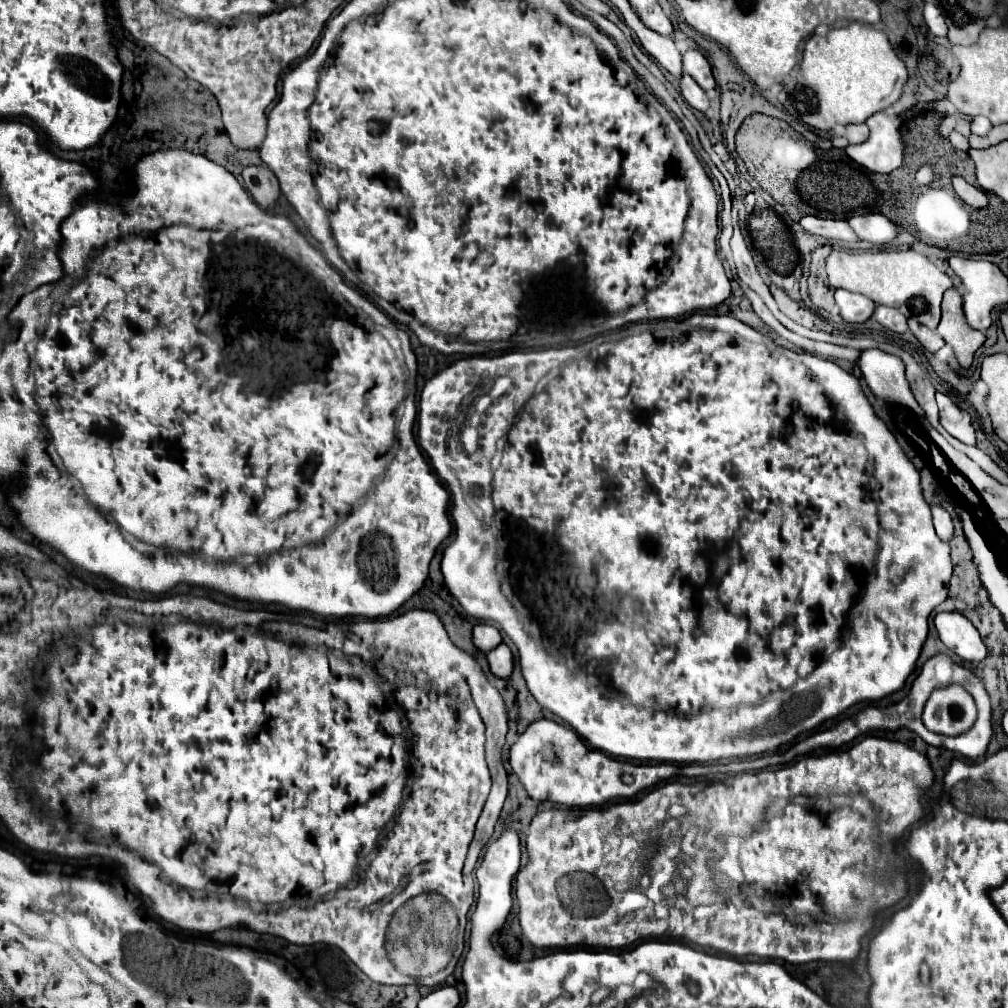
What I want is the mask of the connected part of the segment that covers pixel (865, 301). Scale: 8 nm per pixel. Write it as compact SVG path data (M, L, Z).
M836 289L836 305L840 307L842 319L848 323L864 323L876 309L874 301L846 289Z

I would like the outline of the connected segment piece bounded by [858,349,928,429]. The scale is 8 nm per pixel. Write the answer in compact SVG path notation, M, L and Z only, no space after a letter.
M866 349L860 353L858 357L858 367L868 383L868 387L872 389L872 393L882 399L884 403L890 405L900 405L906 407L914 413L914 417L918 417L920 425L924 429L928 429L926 421L924 421L924 413L918 407L910 385L906 381L904 375L904 363L890 353L884 353L880 349Z

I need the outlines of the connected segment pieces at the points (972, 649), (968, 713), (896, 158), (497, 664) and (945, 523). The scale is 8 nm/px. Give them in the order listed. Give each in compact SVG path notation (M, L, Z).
M938 613L934 625L940 641L962 661L980 663L988 655L978 629L962 613Z
M960 685L936 689L926 701L922 715L924 725L940 735L950 735L950 731L964 731L966 723L974 723L974 719L974 699Z
M886 111L874 113L866 123L870 137L864 143L848 145L846 153L856 163L864 165L874 173L892 173L902 165L904 137L902 137L902 115L888 115Z
M500 643L496 649L492 649L488 653L488 663L490 663L490 671L500 677L500 679L508 679L512 673L512 653L508 649L506 643Z
M934 505L934 507L932 507L932 517L934 517L934 527L936 527L938 537L940 537L944 543L948 543L948 541L952 539L952 535L954 535L954 525L952 525L950 515L946 513L946 509Z

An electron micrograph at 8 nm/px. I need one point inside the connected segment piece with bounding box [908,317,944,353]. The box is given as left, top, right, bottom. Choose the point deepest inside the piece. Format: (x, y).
(930, 339)

